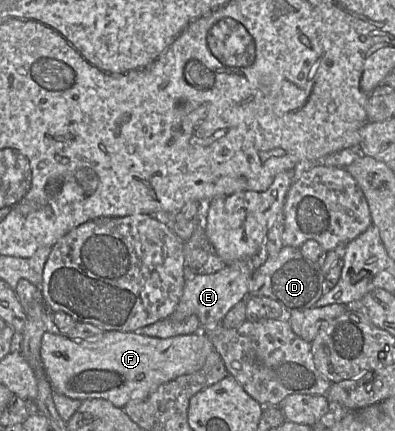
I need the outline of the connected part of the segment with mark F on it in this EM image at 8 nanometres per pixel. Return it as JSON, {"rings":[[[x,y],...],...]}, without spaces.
{"rings":[[[50,328],[42,336],[40,356],[53,393],[80,401],[104,399],[123,408],[130,401],[147,398],[164,383],[200,370],[213,350],[213,343],[202,331],[169,338],[150,337],[136,332],[109,331],[96,338],[70,339],[55,328]]]}

